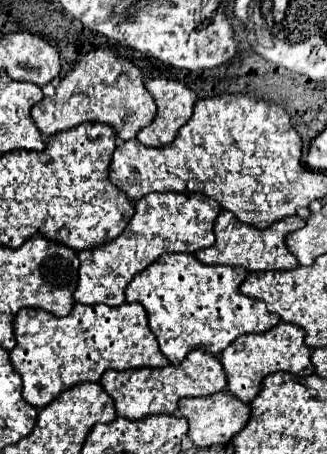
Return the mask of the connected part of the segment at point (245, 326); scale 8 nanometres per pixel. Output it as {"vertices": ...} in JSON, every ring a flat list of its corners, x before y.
{"vertices":[[167,254,155,260,149,268,139,272,125,290,127,302,139,302,149,314,149,328,157,336,161,352,169,358,171,364,181,364,185,356,197,348,221,356,221,352,239,336,261,334,279,324,279,316,267,312,265,302,241,294,239,286,247,276,247,270,237,266,205,266,195,260,193,254]]}

